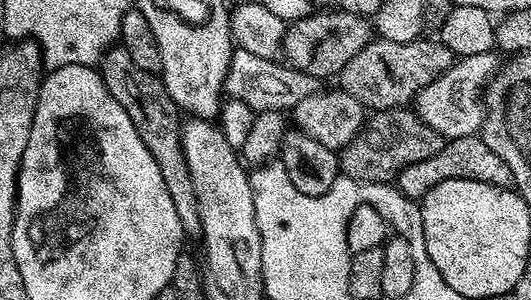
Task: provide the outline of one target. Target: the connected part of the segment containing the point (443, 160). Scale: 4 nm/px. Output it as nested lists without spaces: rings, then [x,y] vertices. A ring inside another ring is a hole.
[[[476,134],[446,141],[441,150],[433,154],[433,158],[425,158],[425,162],[413,162],[413,166],[405,166],[405,170],[401,170],[398,174],[397,187],[410,200],[419,202],[425,194],[429,194],[429,190],[433,190],[433,186],[450,180],[472,180],[485,182],[489,186],[511,188],[515,183],[515,175],[496,152],[489,150],[482,135]]]

